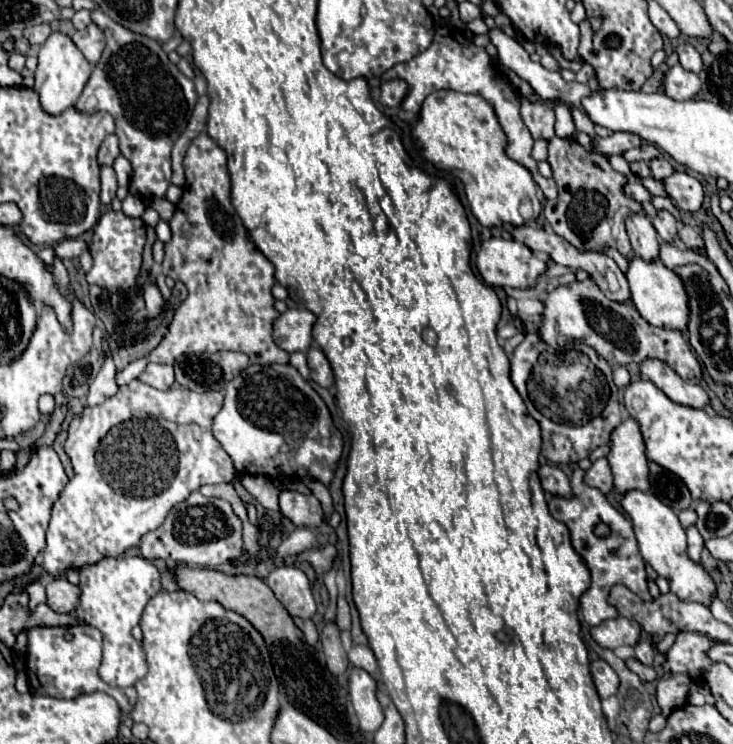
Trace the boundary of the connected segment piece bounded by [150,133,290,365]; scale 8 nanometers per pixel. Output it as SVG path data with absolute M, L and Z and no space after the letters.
M200 133L188 147L184 157L186 185L176 213L170 219L172 239L164 245L164 263L162 273L182 281L188 289L188 297L178 307L176 317L170 325L168 337L150 353L150 361L172 365L176 357L184 353L216 353L216 351L242 351L250 357L250 363L270 365L270 363L288 363L288 353L280 349L272 339L272 323L280 317L274 309L272 287L274 267L272 263L252 245L238 213L230 203L230 177L226 167L226 153L208 137Z

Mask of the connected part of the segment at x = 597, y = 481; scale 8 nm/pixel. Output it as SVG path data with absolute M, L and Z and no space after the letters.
M598 459L592 463L592 467L586 471L584 481L596 489L600 489L604 495L612 491L612 471L606 459Z

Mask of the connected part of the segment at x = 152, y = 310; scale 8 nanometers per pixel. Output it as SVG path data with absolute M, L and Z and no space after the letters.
M148 285L148 287L146 287L146 291L144 291L144 301L146 301L148 315L150 315L150 317L156 317L156 313L160 313L160 305L164 303L158 285Z

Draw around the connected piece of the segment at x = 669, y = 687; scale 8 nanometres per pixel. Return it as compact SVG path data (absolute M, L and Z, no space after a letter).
M666 677L658 683L658 705L664 715L672 713L672 709L682 707L686 702L688 693L688 677Z

